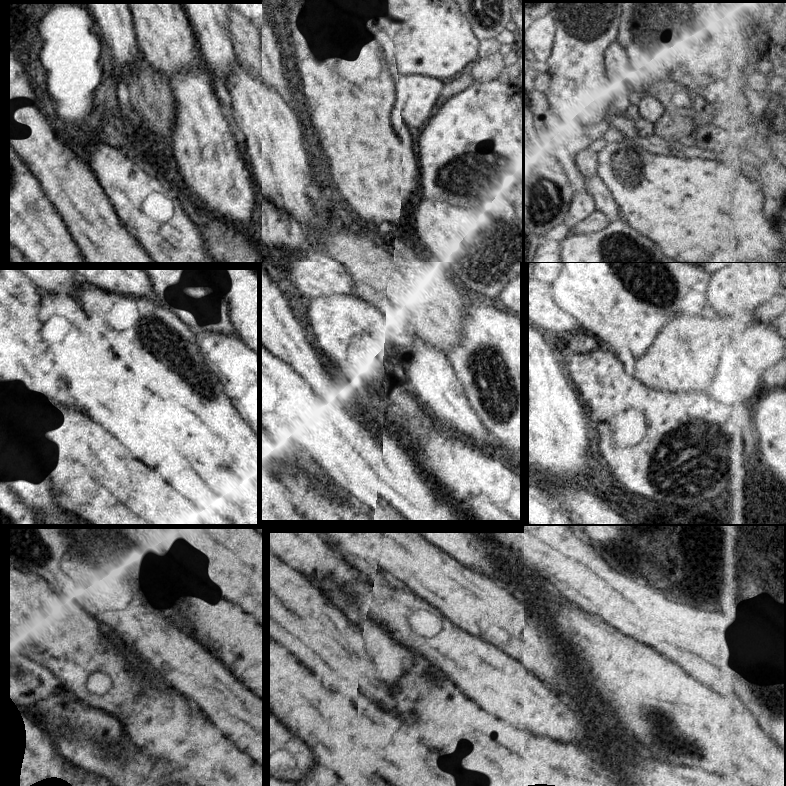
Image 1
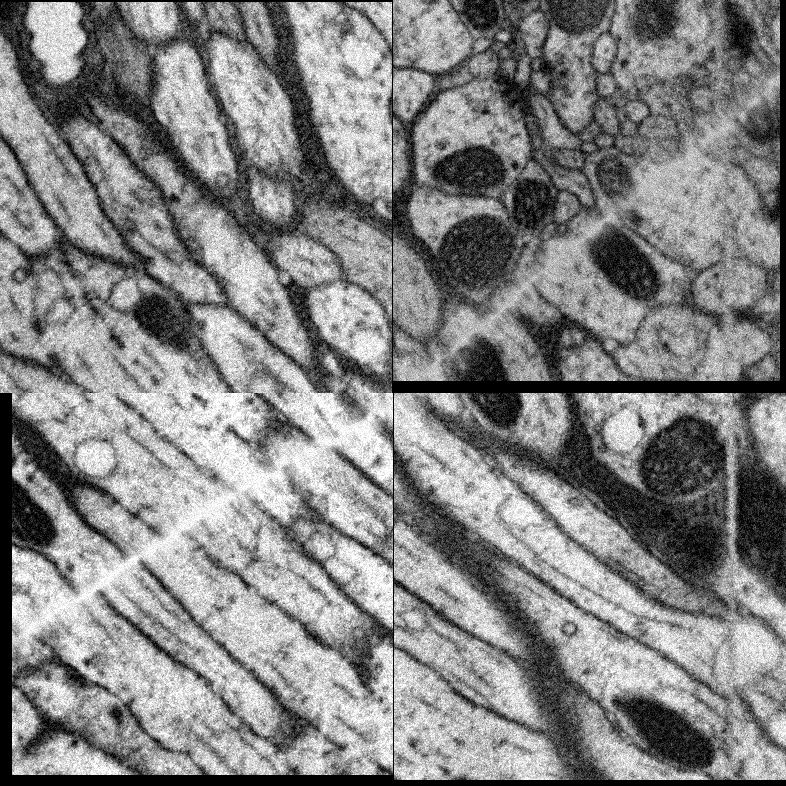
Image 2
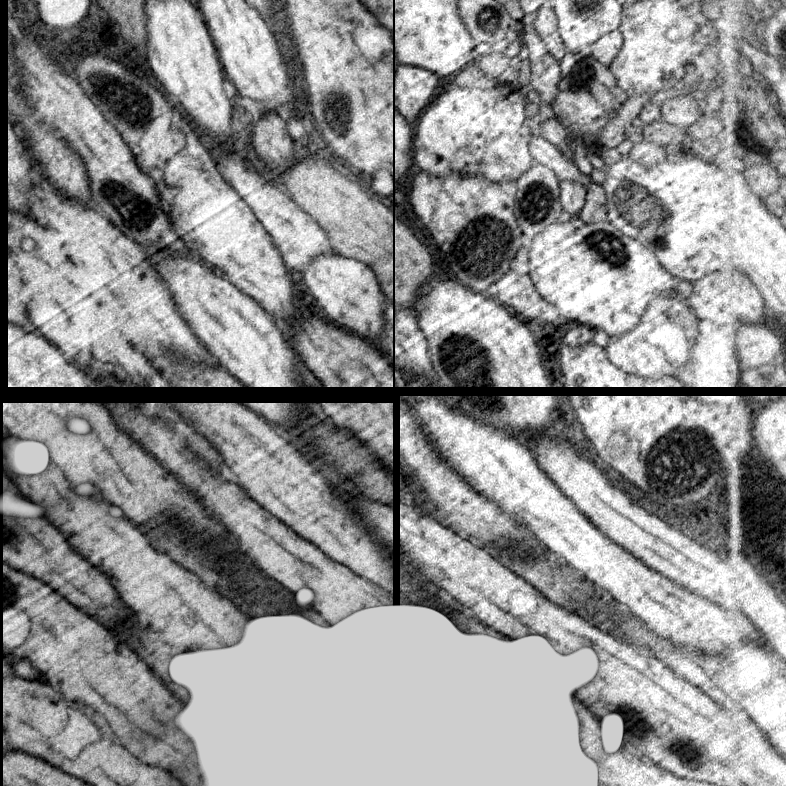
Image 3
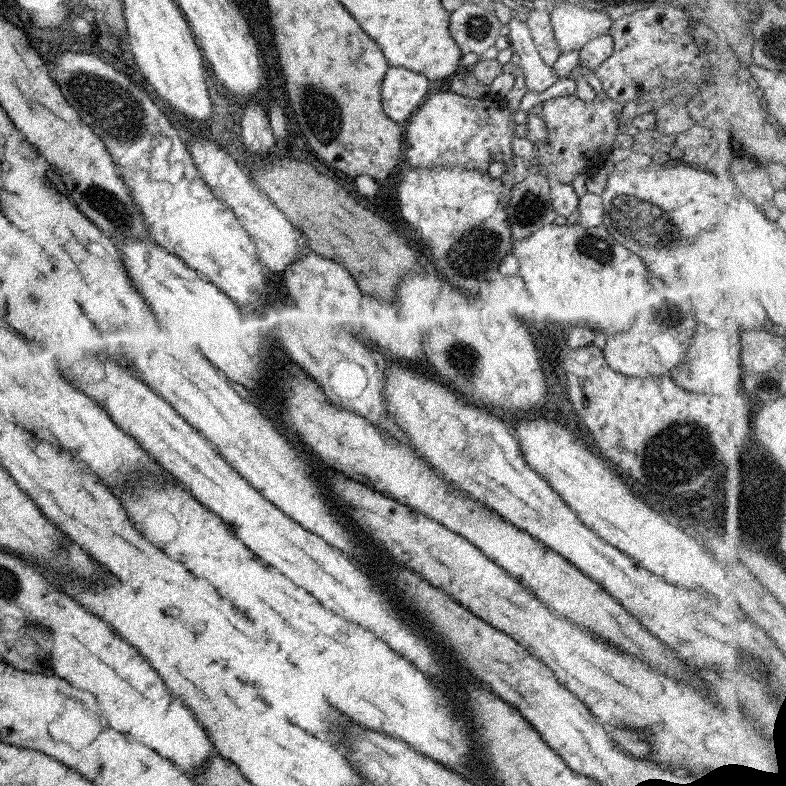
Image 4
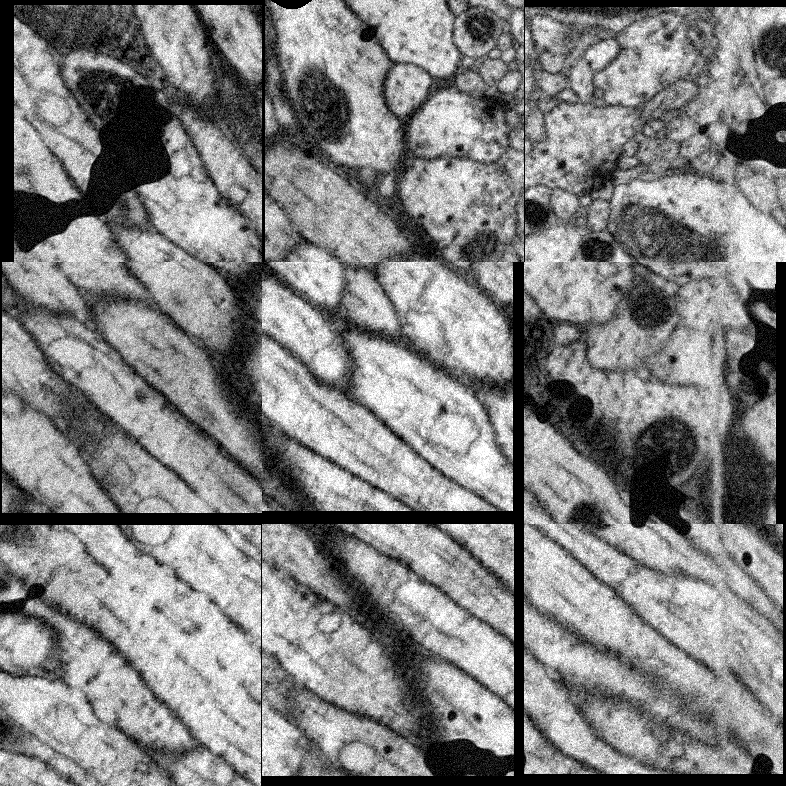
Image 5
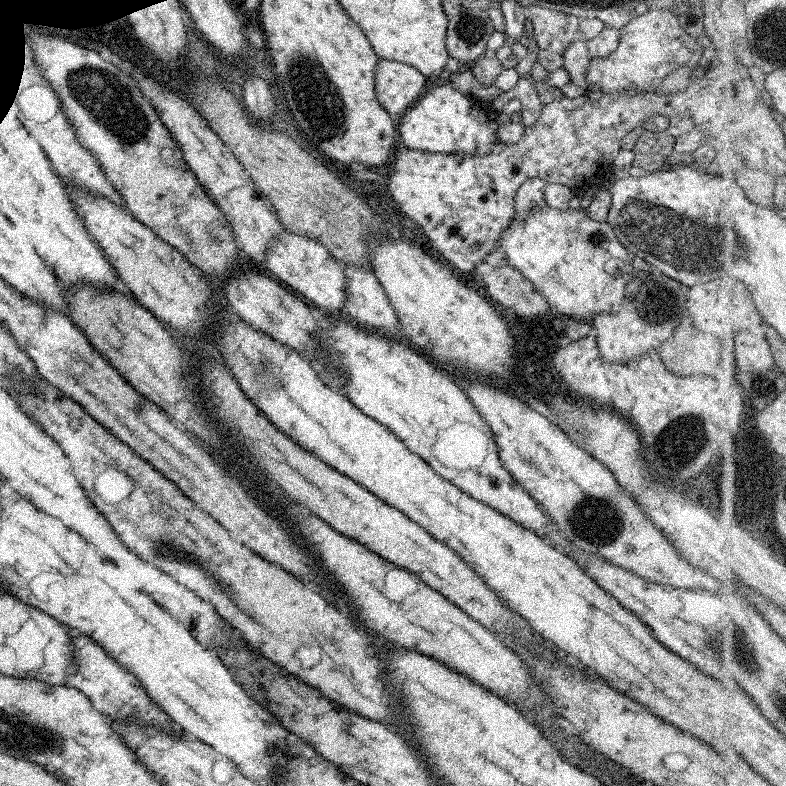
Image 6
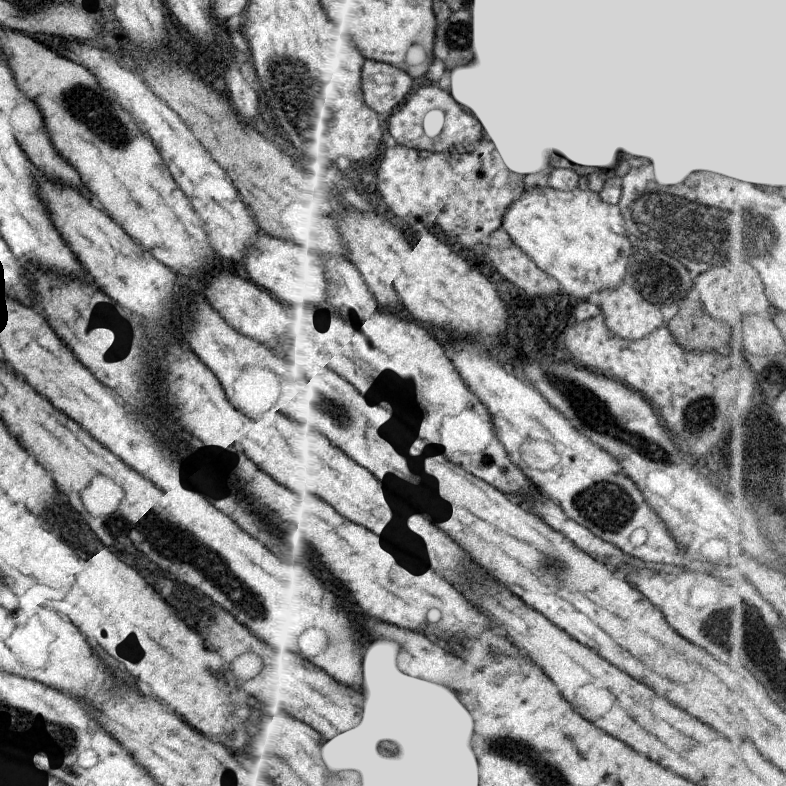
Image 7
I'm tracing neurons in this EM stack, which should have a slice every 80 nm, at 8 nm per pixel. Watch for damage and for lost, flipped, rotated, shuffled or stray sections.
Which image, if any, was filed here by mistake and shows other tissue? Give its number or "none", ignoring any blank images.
none

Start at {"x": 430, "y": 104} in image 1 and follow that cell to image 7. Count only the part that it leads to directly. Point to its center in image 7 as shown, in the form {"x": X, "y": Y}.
{"x": 385, "y": 88}

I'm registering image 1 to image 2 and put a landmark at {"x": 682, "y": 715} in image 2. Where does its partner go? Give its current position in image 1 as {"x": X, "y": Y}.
{"x": 680, "y": 713}

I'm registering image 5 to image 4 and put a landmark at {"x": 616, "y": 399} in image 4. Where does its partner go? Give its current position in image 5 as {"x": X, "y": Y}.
{"x": 601, "y": 399}

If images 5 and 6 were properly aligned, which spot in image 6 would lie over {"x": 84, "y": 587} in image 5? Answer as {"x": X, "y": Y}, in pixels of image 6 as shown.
{"x": 86, "y": 587}

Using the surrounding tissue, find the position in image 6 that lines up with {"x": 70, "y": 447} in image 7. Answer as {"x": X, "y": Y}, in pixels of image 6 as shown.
{"x": 79, "y": 433}

